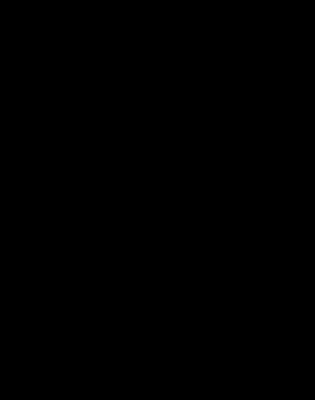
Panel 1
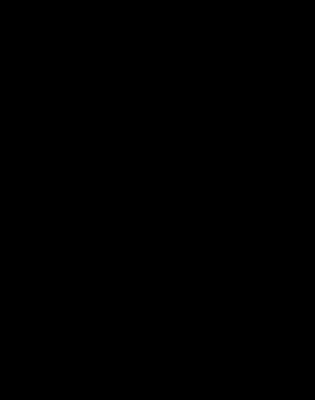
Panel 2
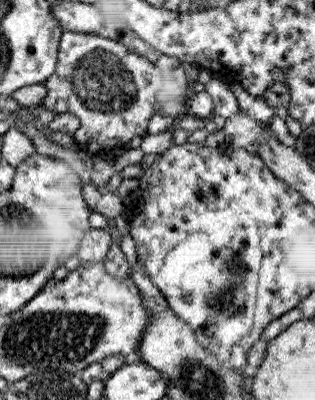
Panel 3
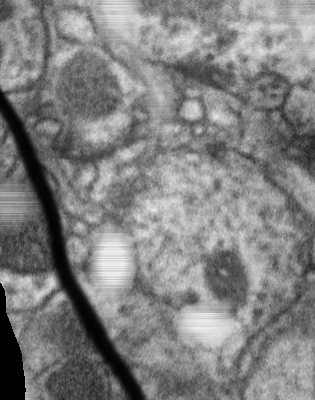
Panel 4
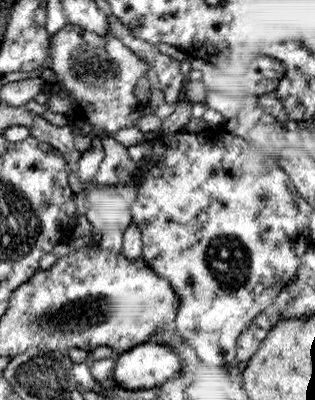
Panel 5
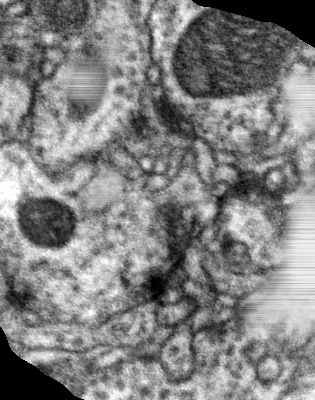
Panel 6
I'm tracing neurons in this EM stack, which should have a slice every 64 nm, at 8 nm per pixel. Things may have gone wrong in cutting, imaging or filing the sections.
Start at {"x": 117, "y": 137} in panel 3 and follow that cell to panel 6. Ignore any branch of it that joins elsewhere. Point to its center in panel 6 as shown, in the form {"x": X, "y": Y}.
{"x": 251, "y": 214}

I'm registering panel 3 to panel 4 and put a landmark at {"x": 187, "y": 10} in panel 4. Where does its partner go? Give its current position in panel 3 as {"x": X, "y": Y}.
{"x": 200, "y": 6}

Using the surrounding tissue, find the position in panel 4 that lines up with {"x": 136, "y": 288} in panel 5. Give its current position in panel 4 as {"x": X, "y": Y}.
{"x": 131, "y": 308}

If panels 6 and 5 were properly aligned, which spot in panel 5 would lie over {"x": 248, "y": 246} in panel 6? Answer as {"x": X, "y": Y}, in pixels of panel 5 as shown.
{"x": 130, "y": 85}

